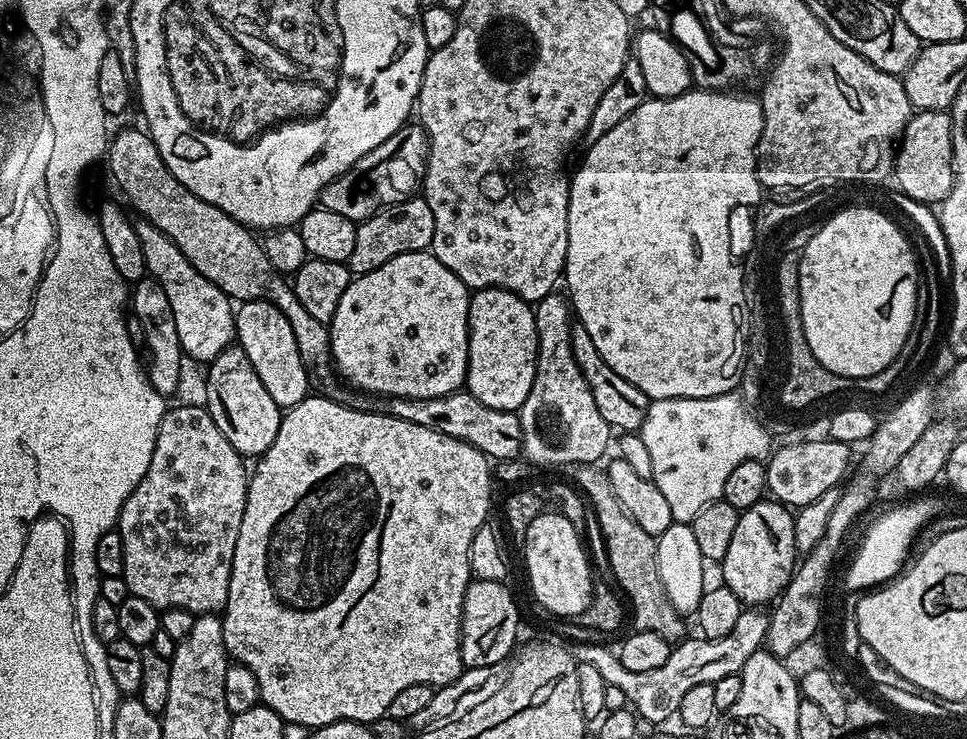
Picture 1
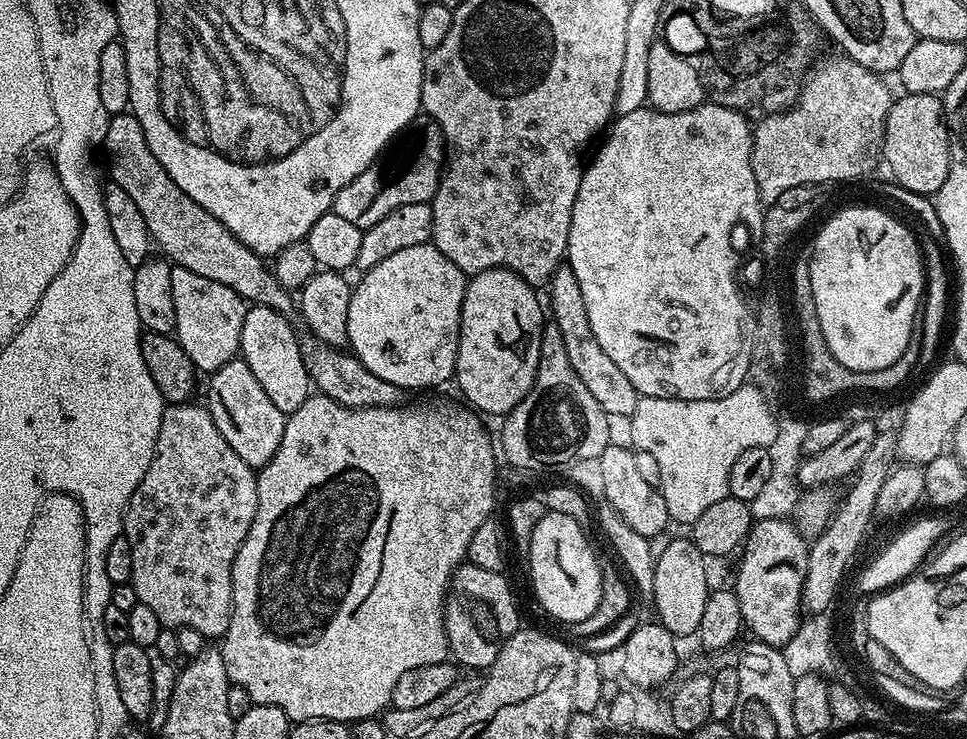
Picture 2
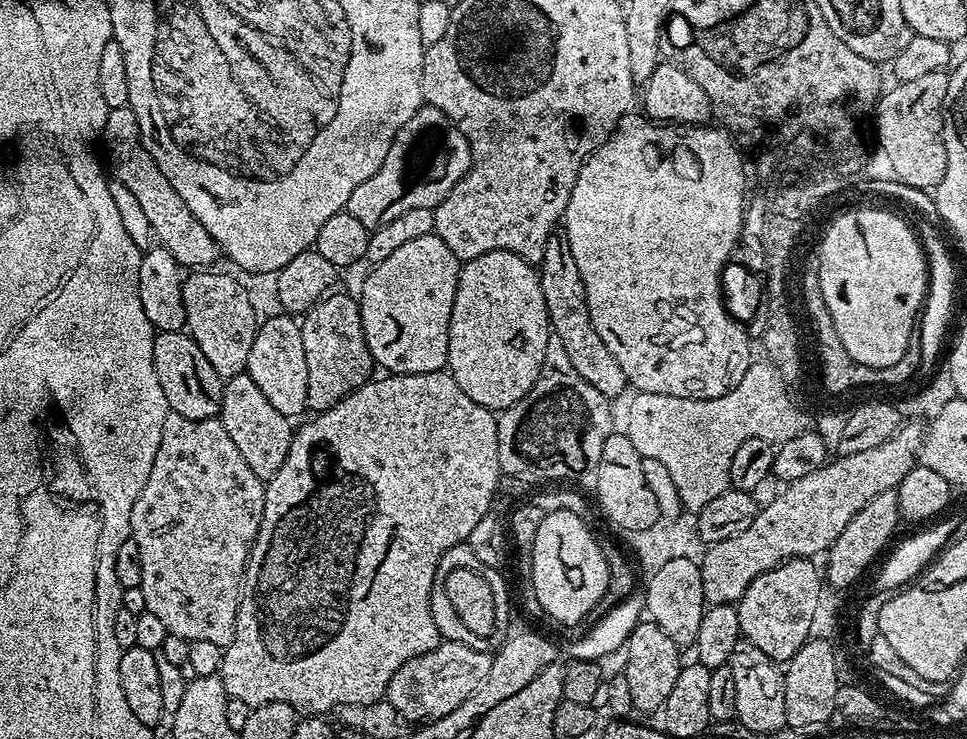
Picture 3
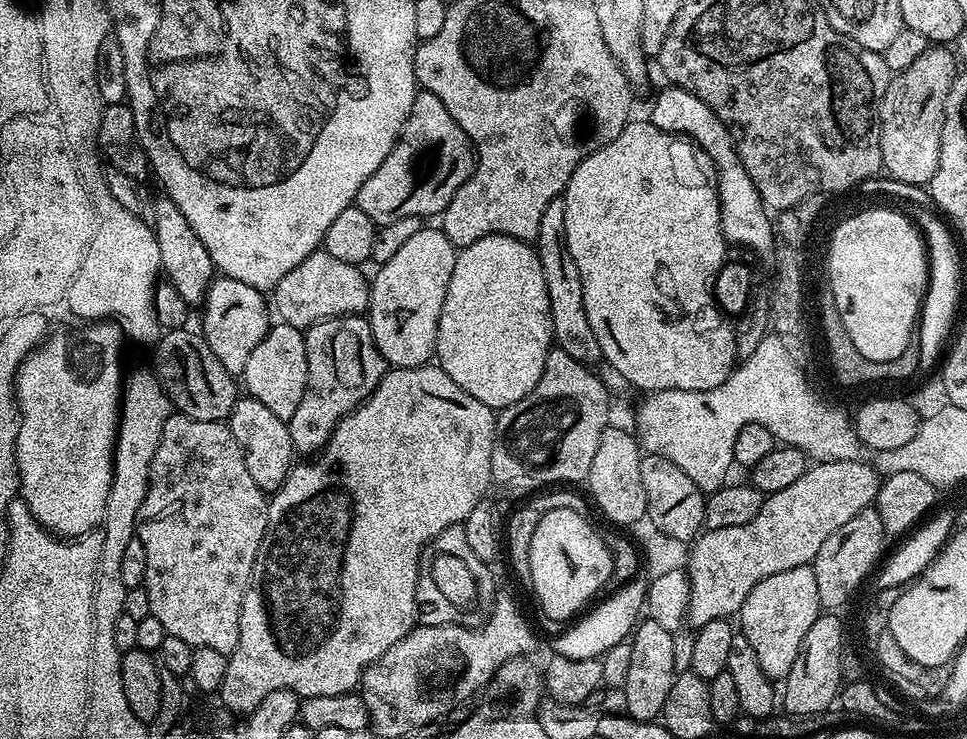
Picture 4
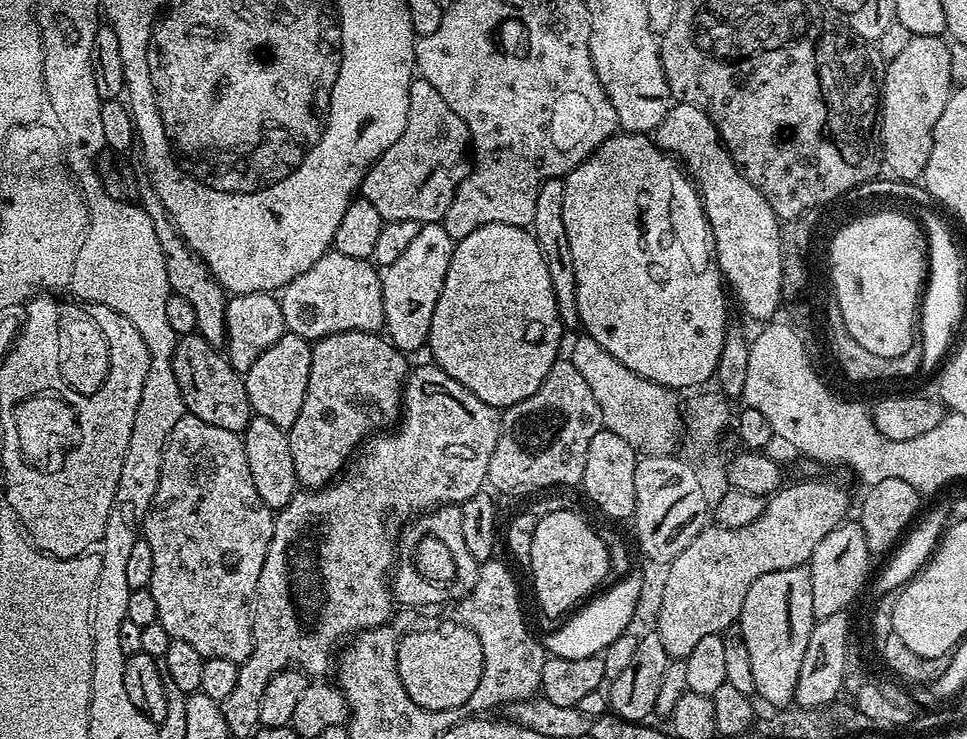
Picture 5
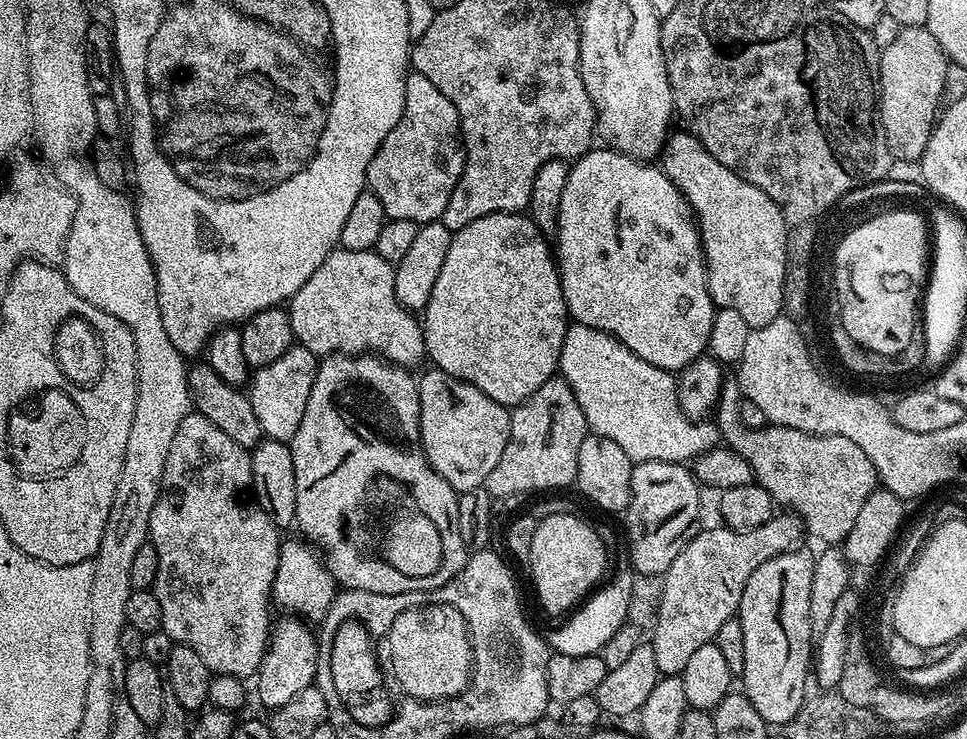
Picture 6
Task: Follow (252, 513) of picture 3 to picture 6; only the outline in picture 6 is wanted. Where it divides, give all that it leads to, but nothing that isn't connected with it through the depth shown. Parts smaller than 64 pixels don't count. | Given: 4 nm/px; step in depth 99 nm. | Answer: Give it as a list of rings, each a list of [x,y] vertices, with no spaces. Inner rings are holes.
[[[189,411],[186,418],[182,418],[178,430],[174,433],[174,442],[170,442],[170,454],[166,454],[166,466],[160,483],[160,493],[154,502],[154,510],[150,510],[150,522],[148,523],[148,540],[158,550],[158,578],[154,585],[154,591],[158,598],[158,606],[162,606],[162,630],[170,634],[173,644],[190,646],[210,671],[218,676],[233,676],[239,680],[247,681],[255,677],[260,670],[260,663],[264,657],[264,650],[268,647],[270,639],[270,623],[268,624],[268,604],[273,603],[272,587],[274,578],[278,574],[278,558],[280,557],[280,545],[282,536],[278,529],[266,518],[266,514],[256,504],[256,498],[252,495],[252,457],[249,449],[238,446],[231,438],[226,438],[210,418],[206,418],[200,412]]]

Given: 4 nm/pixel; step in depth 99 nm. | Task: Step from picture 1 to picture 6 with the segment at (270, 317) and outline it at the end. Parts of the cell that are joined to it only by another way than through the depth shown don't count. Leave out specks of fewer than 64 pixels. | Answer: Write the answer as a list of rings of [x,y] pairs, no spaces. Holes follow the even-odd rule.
[[[294,346],[282,354],[270,366],[255,369],[250,376],[250,387],[247,389],[258,417],[258,426],[262,426],[265,437],[270,440],[290,442],[298,434],[298,425],[306,410],[306,401],[310,399],[310,390],[314,390],[314,378],[318,367],[318,358],[310,350]]]

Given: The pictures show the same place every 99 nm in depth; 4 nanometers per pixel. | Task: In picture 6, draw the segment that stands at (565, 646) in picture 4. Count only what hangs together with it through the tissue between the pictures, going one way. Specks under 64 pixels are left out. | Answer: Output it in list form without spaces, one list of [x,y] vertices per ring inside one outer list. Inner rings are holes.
[[[619,551],[616,558],[620,569],[612,578],[603,583],[562,626],[547,633],[546,642],[552,652],[569,654],[575,657],[597,655],[617,633],[624,623],[627,623],[630,598],[633,597],[633,582],[635,573],[629,568],[630,561],[627,551]]]

